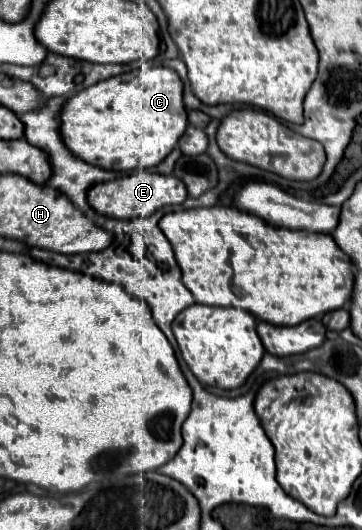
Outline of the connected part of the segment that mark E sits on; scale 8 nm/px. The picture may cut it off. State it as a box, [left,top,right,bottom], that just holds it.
[88,171,188,219]

